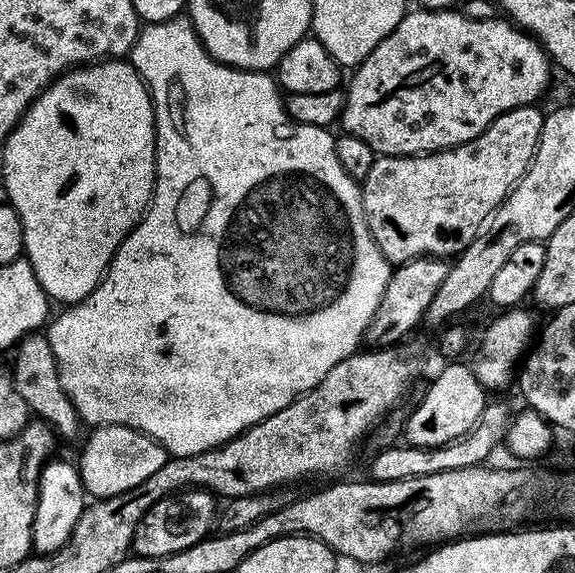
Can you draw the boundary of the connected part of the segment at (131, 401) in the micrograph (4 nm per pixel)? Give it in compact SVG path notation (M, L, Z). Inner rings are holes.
M175 17L168 21L145 24L139 30L138 42L131 49L128 59L129 62L134 64L134 68L137 69L146 86L150 88L150 99L154 102L154 194L150 196L150 205L146 208L146 214L143 215L142 220L130 230L128 237L124 237L124 241L116 249L110 266L107 267L105 275L102 276L101 281L96 285L96 289L92 289L92 293L88 293L88 297L84 297L79 303L69 304L65 309L59 310L62 311L59 315L57 312L53 316L52 322L48 327L48 338L52 345L52 353L56 353L56 361L60 369L62 383L70 394L70 400L76 405L78 415L81 416L83 424L101 425L104 427L108 425L131 427L137 431L142 431L148 437L156 440L157 443L162 444L171 456L186 458L189 455L202 454L206 450L219 447L229 442L230 439L237 437L245 429L256 426L263 419L276 414L278 410L284 409L295 398L317 386L338 362L344 361L357 352L360 347L358 342L367 338L370 323L374 320L374 314L380 309L384 291L388 289L392 265L386 260L380 245L376 245L376 241L368 229L368 221L366 220L364 205L362 204L362 188L359 180L352 178L346 172L340 157L336 155L335 136L333 134L329 135L331 132L325 127L300 124L291 119L286 110L283 92L280 90L273 74L264 71L241 71L239 67L229 67L220 61L216 61L208 54L205 45L200 41L200 37L194 32L193 23L186 17Z

